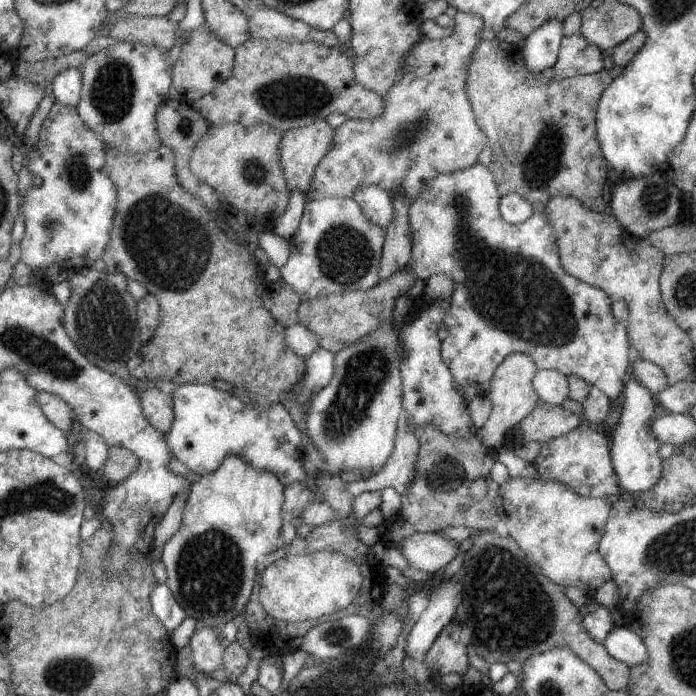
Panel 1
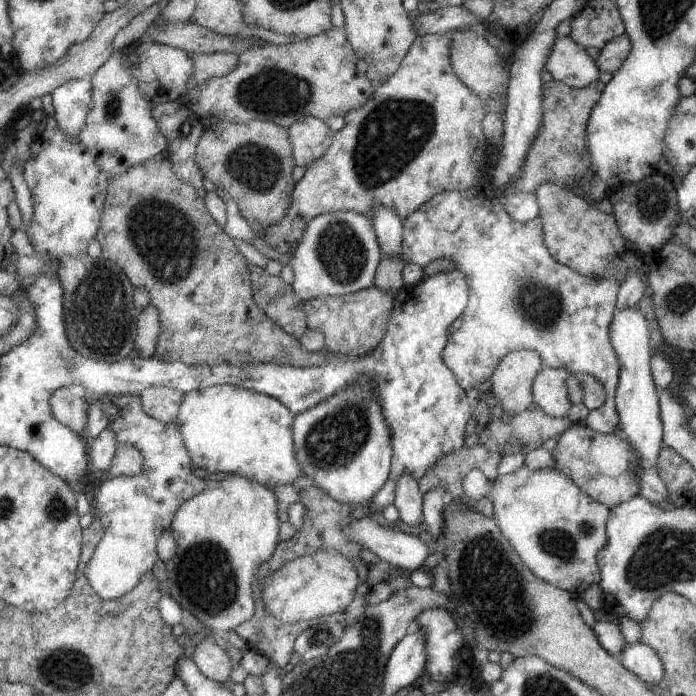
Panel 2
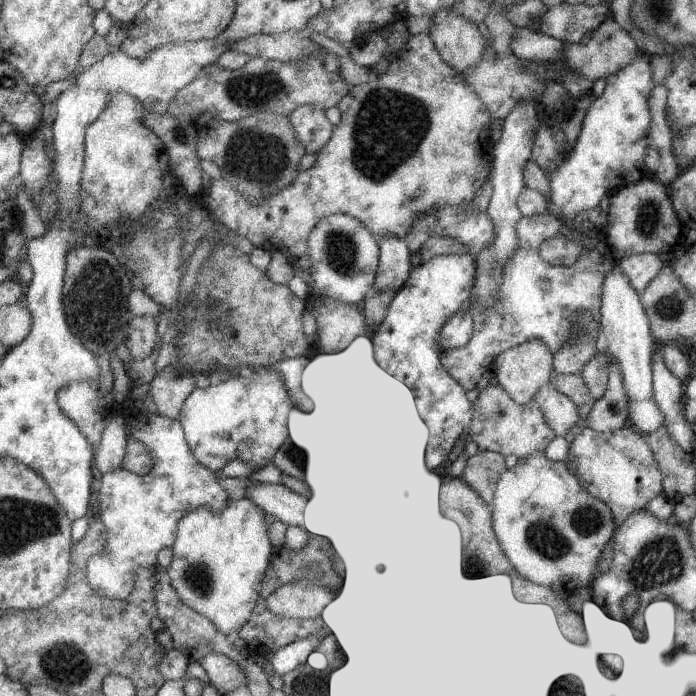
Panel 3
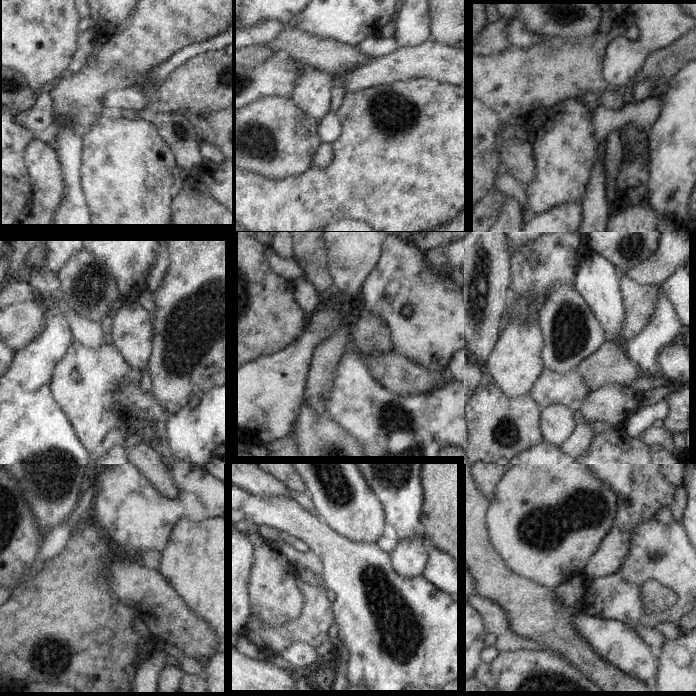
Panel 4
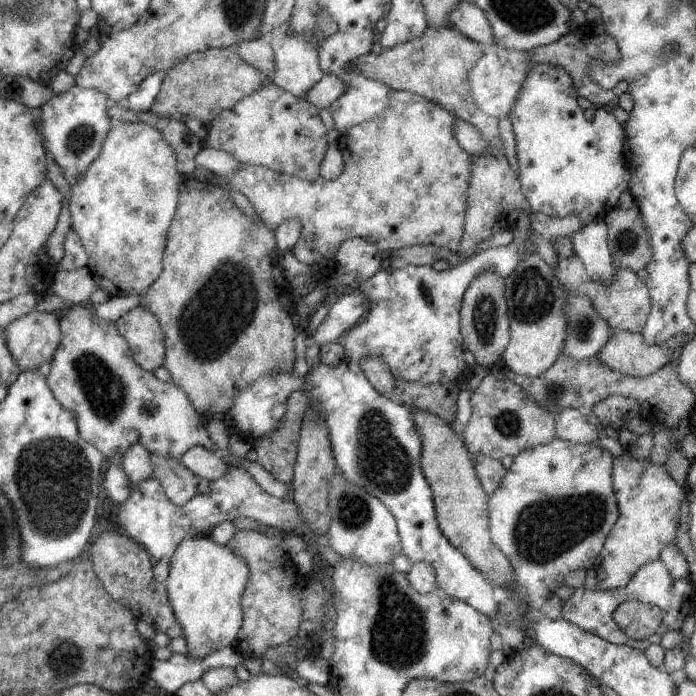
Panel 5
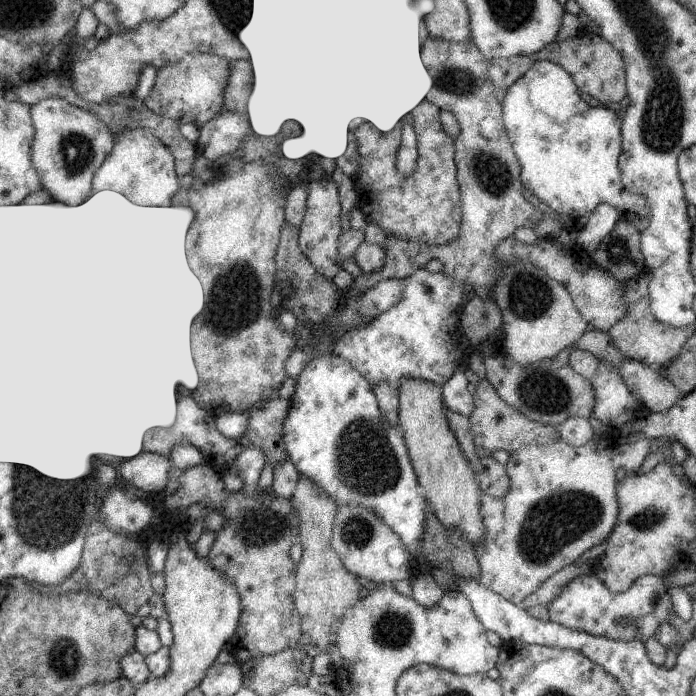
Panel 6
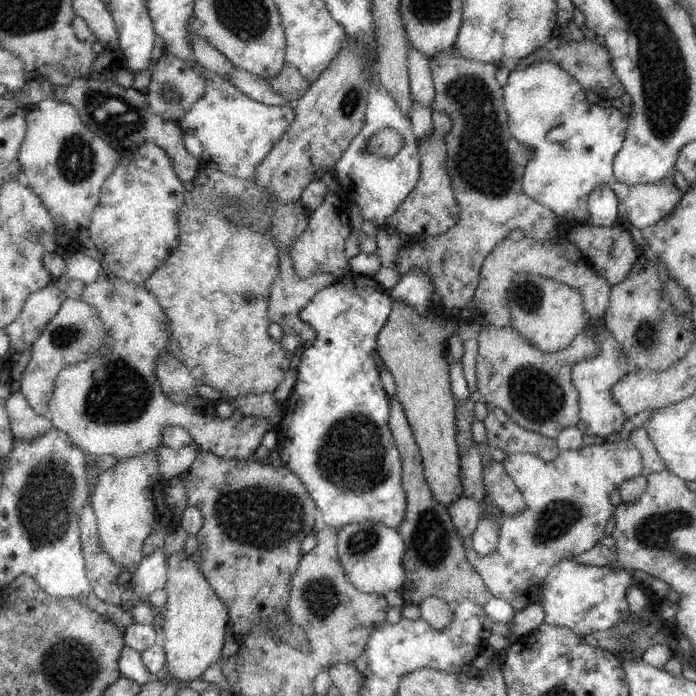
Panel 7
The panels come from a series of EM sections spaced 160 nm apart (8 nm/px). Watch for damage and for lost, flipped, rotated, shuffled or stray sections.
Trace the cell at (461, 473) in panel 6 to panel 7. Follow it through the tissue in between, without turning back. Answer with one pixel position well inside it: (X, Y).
(410, 348)

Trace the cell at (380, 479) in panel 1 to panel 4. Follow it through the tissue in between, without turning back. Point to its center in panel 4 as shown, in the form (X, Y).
(409, 558)

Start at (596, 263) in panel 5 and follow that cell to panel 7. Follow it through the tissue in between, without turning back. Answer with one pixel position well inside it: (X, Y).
(603, 202)

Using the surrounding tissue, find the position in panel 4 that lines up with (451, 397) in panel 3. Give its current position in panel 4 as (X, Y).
(457, 394)

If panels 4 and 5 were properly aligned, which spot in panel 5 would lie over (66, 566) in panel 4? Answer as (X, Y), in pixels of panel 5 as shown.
(80, 571)

